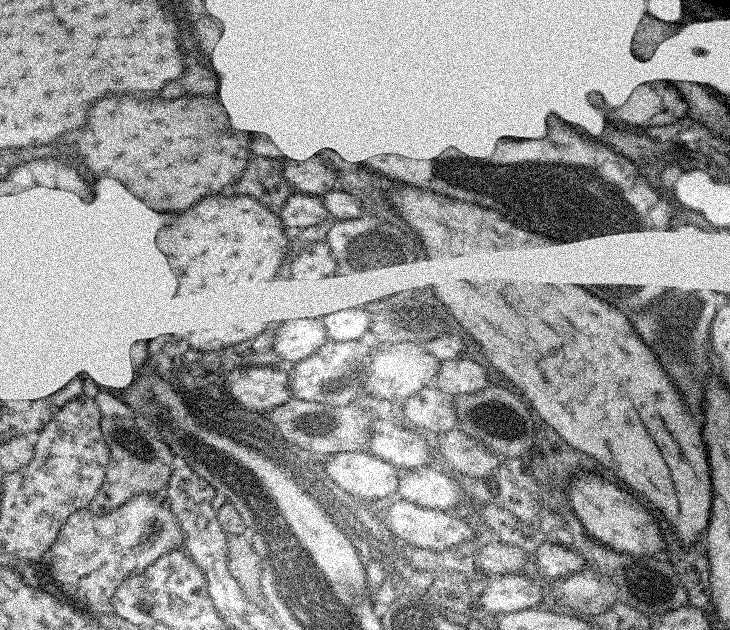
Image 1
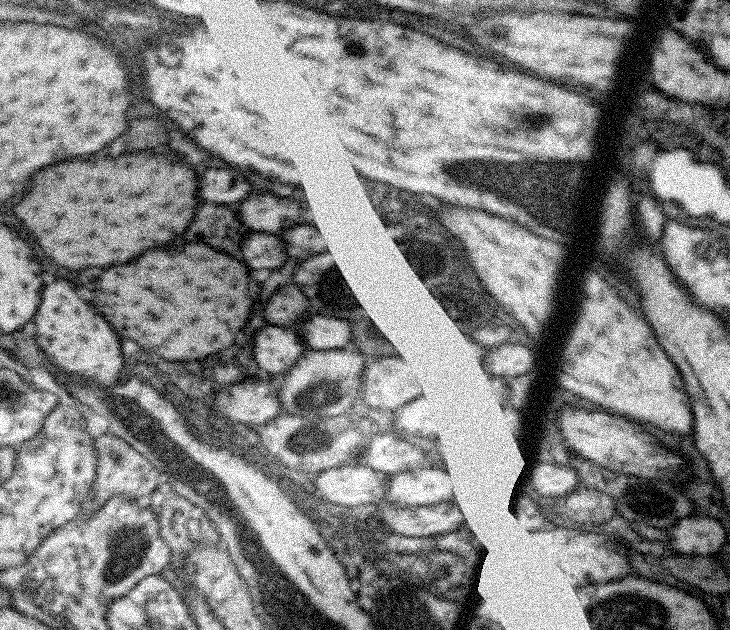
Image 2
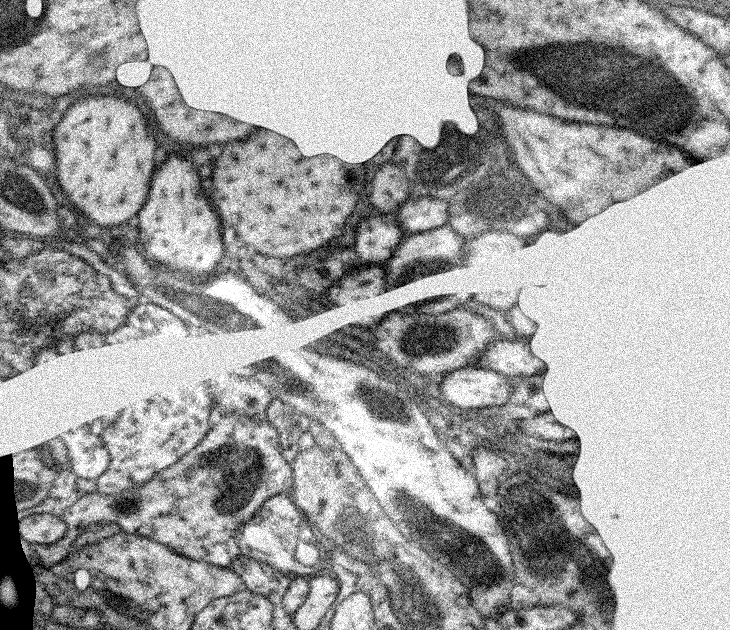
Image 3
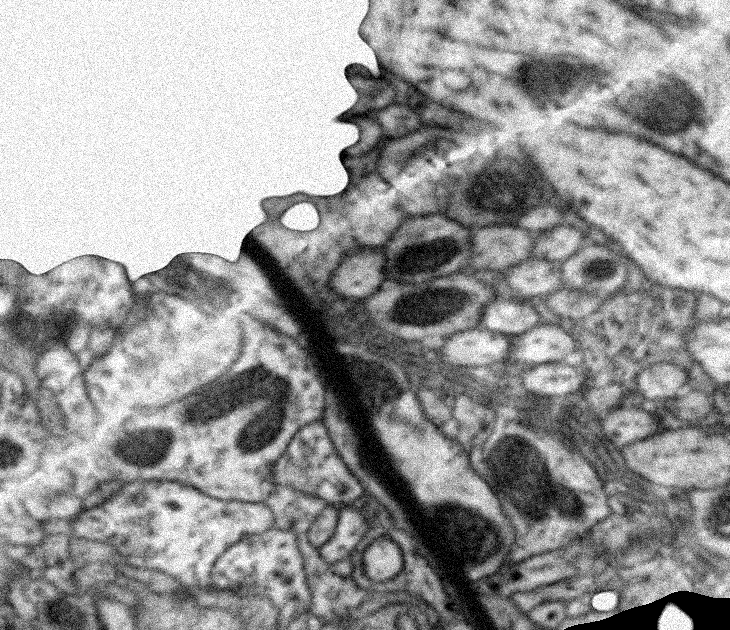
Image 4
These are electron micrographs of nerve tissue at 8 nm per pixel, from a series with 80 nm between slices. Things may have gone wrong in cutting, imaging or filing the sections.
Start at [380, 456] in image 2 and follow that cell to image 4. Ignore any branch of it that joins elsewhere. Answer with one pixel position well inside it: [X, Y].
[509, 318]

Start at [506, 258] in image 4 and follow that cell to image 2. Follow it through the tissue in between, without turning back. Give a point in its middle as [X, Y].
[392, 382]

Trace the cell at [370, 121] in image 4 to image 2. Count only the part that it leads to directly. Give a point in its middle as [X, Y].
[264, 251]

